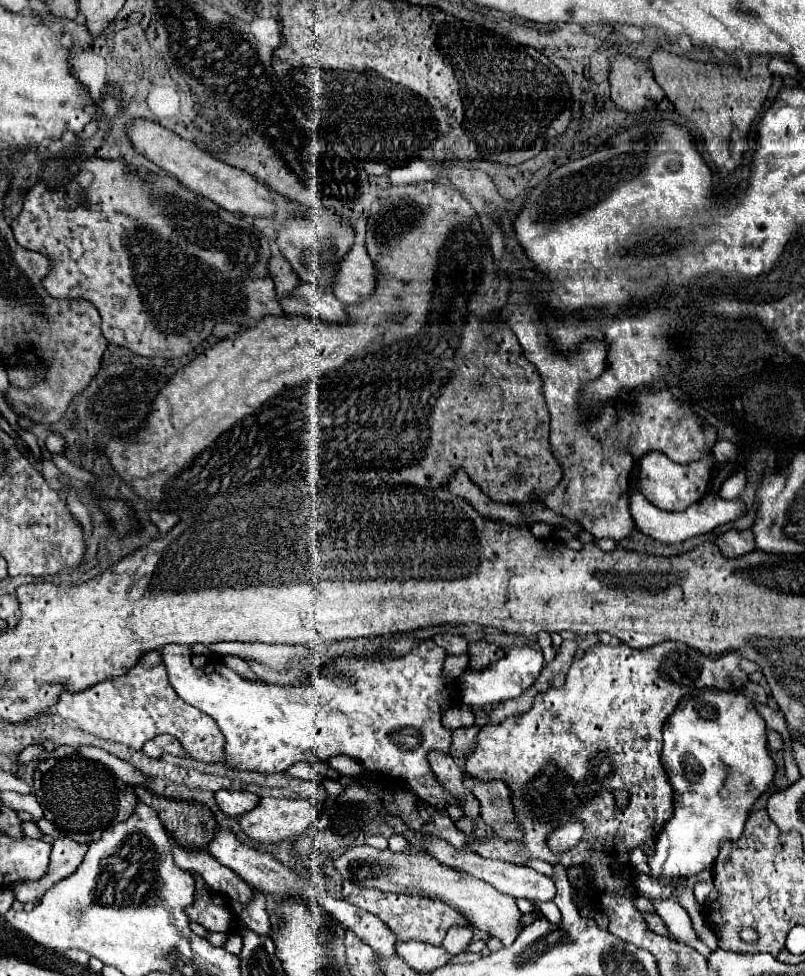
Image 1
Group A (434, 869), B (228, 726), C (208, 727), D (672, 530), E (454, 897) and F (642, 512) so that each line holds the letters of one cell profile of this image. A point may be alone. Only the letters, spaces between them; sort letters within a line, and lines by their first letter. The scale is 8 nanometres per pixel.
A E
B
C
D F

